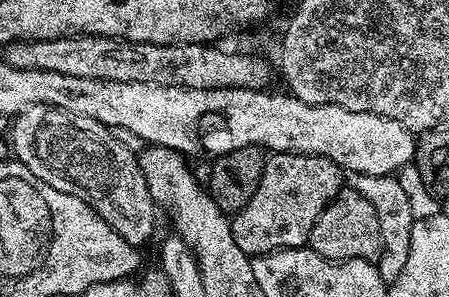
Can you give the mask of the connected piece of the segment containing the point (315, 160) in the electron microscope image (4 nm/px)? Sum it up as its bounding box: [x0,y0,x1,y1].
[230,153,344,256]

